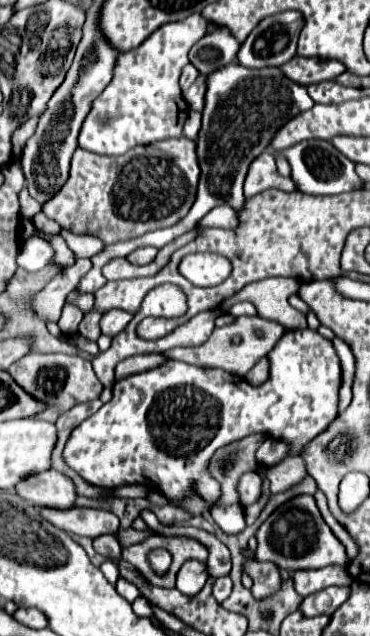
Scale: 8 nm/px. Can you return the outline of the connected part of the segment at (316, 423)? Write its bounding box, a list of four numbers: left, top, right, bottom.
[64,329,342,533]

